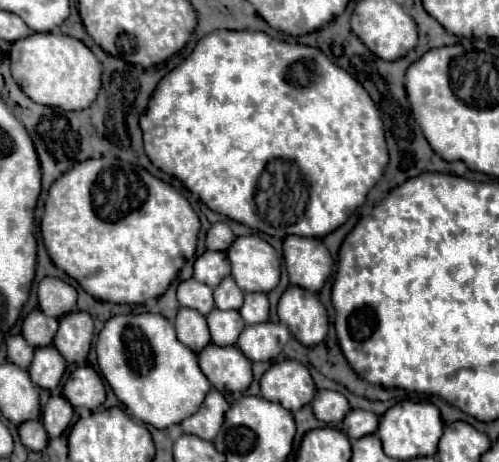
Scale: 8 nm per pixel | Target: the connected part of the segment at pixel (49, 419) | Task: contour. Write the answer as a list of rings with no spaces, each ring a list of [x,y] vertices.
[[[50,396],[50,400],[44,406],[42,412],[42,424],[46,428],[46,432],[50,434],[50,438],[60,436],[68,424],[72,422],[72,404],[68,404],[68,400],[64,400],[64,396]]]

